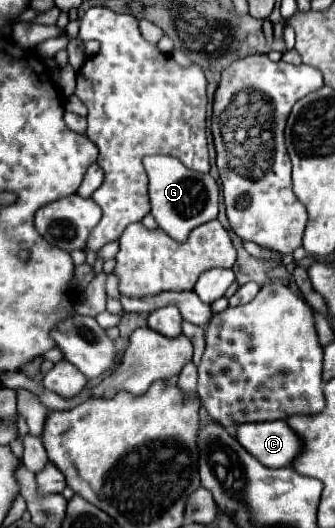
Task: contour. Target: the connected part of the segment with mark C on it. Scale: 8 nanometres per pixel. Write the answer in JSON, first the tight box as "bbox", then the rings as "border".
{"bbox":[236,421,302,467],"border":[[[284,421],[238,425],[236,439],[250,455],[254,455],[266,467],[290,465],[292,457],[296,457],[296,451],[300,451],[302,445],[302,441]]]}

